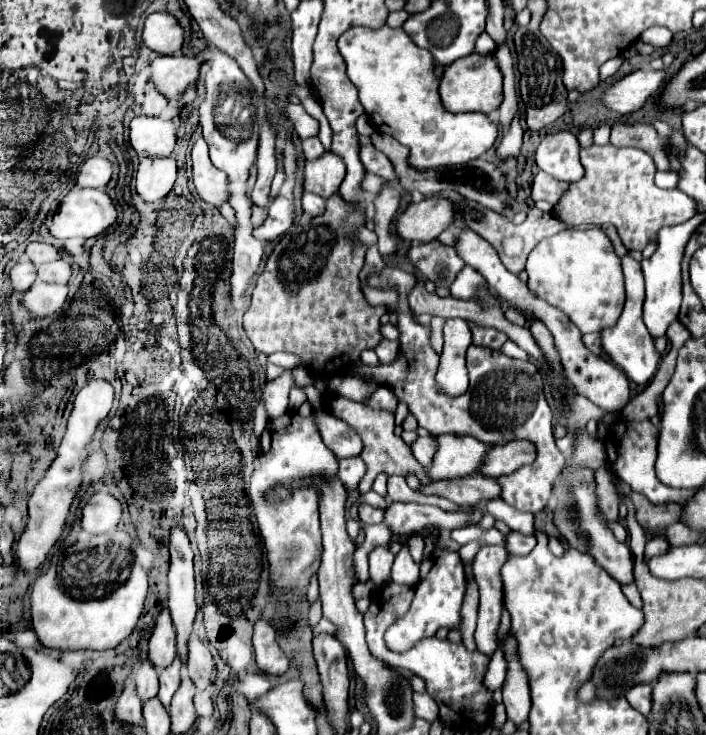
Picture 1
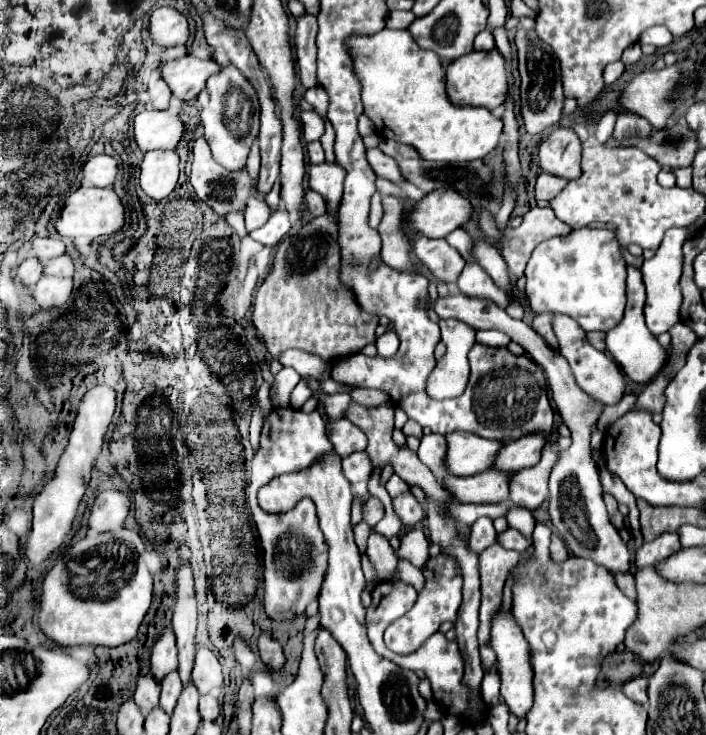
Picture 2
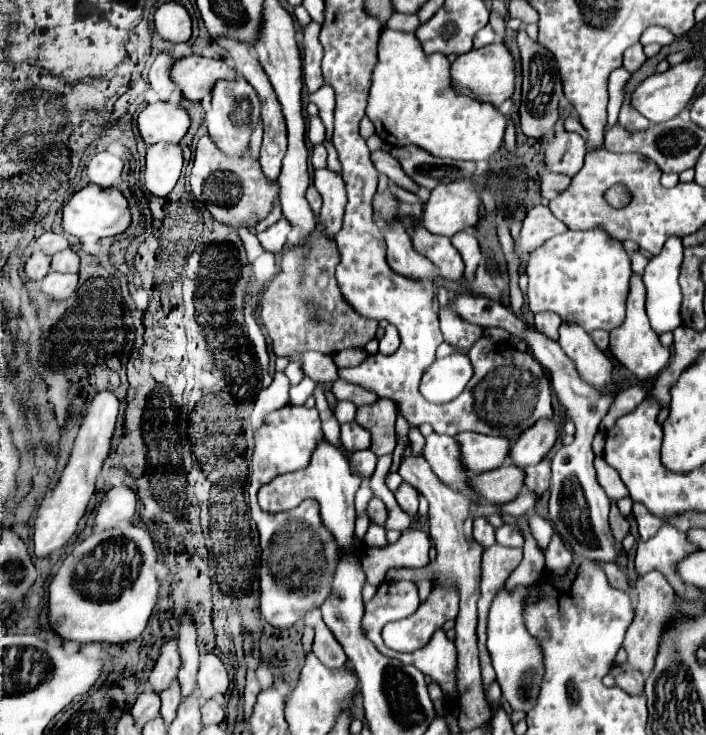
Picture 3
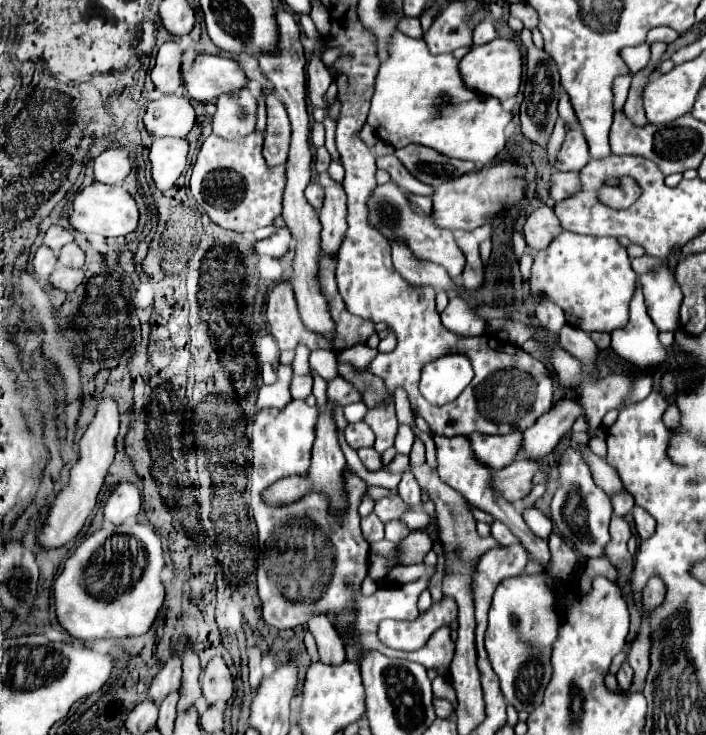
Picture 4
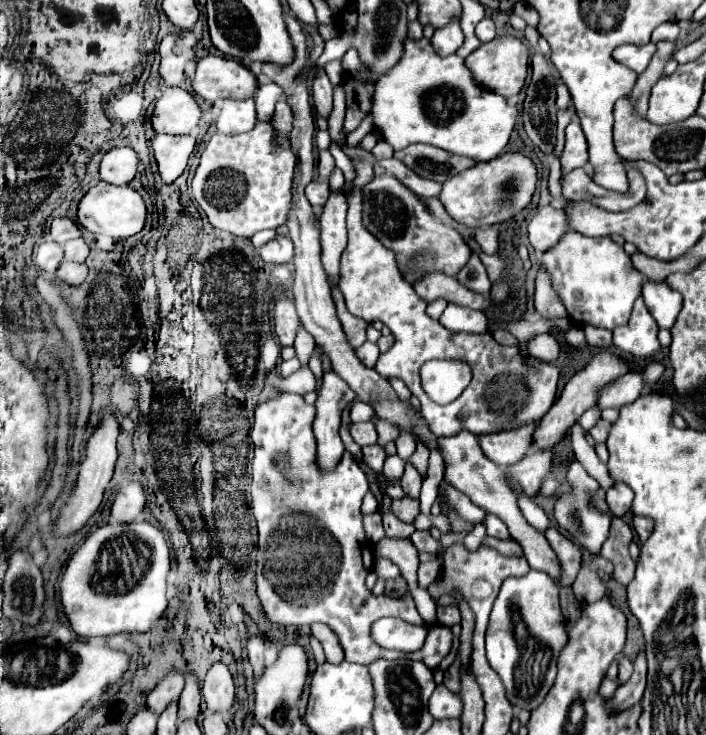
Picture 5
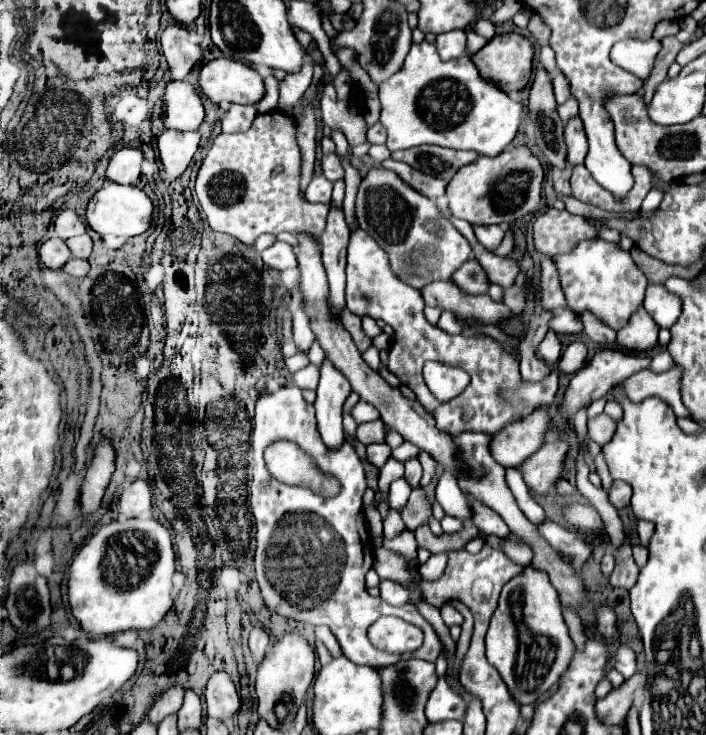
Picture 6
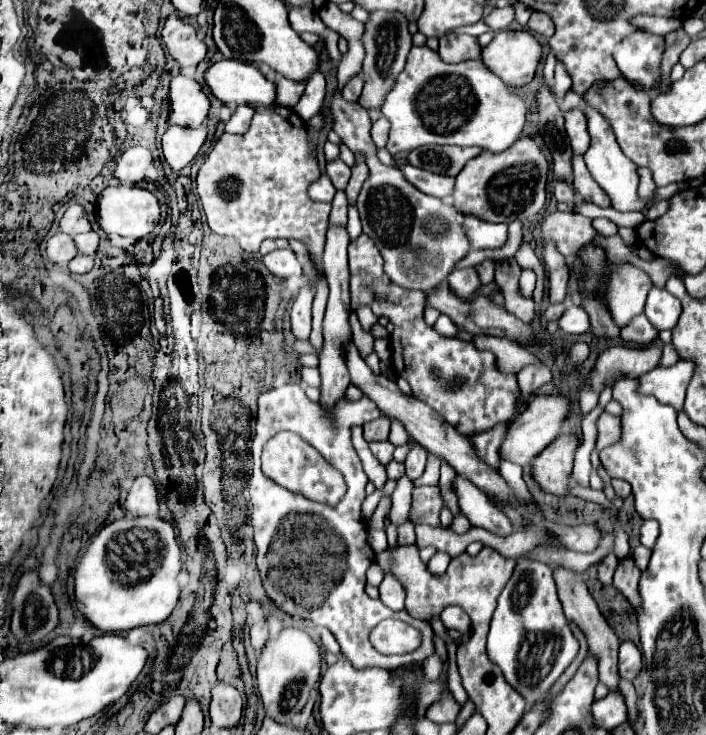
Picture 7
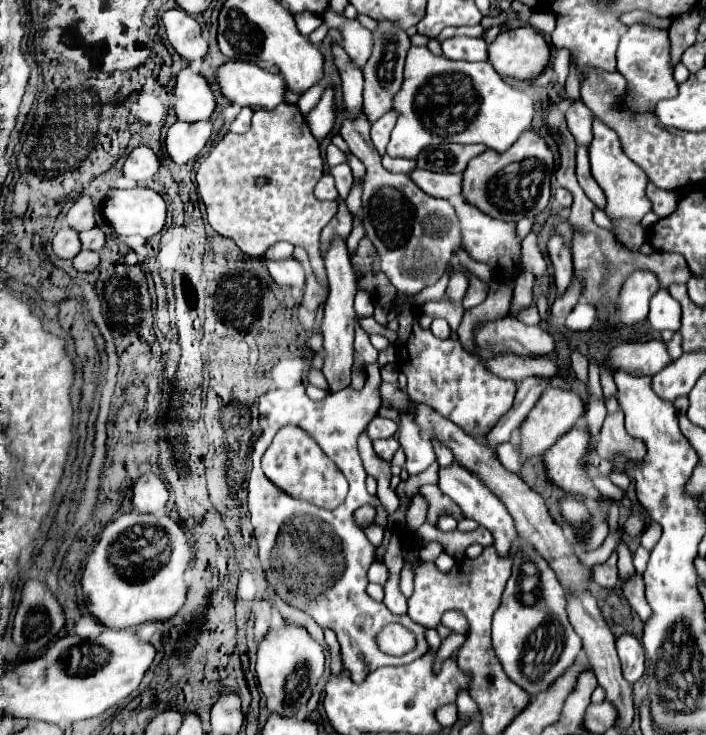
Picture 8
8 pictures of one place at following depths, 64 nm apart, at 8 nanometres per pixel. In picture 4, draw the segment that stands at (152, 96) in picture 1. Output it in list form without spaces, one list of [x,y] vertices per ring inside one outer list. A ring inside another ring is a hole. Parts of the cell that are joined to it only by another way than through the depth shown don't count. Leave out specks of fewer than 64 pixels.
[[[168,40],[160,46],[156,66],[152,68],[152,82],[162,94],[176,94],[178,88],[182,86],[182,74],[180,74],[182,54],[184,52],[174,40]]]

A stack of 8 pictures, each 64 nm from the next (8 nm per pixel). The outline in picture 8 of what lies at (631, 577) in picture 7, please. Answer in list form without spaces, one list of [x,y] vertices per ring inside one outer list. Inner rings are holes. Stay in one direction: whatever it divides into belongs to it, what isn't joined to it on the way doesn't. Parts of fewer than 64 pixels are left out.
[[[640,574],[632,576],[628,582],[622,584],[622,588],[624,588],[624,596],[628,598],[630,606],[636,610],[640,620],[646,622],[652,616],[652,608],[648,606],[646,596],[644,596],[644,580],[642,580],[642,576]]]

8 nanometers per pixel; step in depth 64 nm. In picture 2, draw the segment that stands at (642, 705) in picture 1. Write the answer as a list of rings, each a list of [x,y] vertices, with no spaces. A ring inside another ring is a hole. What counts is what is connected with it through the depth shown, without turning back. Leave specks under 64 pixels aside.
[[[636,676],[636,678],[632,678],[632,680],[628,680],[628,682],[622,684],[622,692],[624,692],[630,700],[634,700],[634,702],[638,702],[638,704],[646,704],[646,702],[648,702],[646,686],[648,686],[648,678],[646,678],[646,676]]]

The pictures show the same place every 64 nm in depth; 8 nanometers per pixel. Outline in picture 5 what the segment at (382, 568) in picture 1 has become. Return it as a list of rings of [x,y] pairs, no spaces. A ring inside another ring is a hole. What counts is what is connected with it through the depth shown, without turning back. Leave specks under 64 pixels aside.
[[[372,512],[368,516],[364,516],[364,530],[370,542],[378,542],[384,538],[384,528],[382,528],[382,514],[380,512]]]

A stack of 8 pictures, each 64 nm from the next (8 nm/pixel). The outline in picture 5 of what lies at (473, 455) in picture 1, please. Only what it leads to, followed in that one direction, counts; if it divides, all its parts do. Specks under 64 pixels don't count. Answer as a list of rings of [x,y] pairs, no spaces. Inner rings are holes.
[[[536,420],[532,424],[524,424],[524,426],[508,430],[508,432],[480,436],[480,446],[492,462],[496,462],[502,468],[508,468],[508,466],[516,464],[518,460],[522,460],[526,456],[526,452],[534,446],[534,432],[536,432],[538,424],[540,424],[540,420]]]

